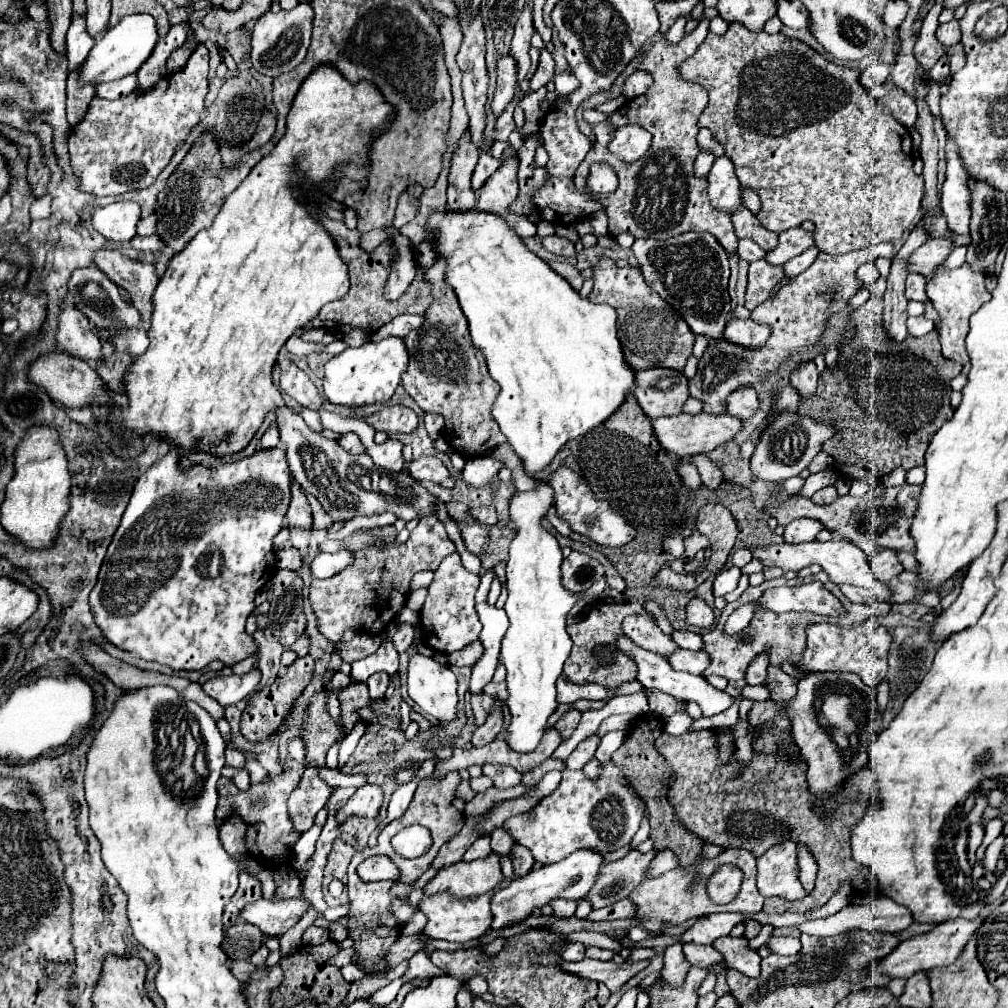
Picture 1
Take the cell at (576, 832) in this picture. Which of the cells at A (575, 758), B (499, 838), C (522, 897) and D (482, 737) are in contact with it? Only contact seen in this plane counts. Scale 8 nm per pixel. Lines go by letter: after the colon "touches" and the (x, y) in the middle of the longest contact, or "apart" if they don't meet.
A: touches (597, 747)
B: touches (510, 834)
C: touches (570, 854)
D: apart

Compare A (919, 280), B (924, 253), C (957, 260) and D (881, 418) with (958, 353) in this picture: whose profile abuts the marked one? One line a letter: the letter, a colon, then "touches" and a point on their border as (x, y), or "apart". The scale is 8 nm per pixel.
A: touches (925, 289)
B: touches (935, 271)
C: touches (953, 268)
D: touches (941, 351)

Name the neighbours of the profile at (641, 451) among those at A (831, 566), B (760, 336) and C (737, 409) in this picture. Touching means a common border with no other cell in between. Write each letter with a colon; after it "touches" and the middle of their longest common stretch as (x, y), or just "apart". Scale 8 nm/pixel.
A: touches (762, 547)
B: apart
C: apart

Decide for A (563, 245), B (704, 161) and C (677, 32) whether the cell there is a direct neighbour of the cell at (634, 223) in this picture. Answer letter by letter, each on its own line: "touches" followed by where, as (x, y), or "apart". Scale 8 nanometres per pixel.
A: apart
B: touches (693, 166)
C: touches (670, 42)

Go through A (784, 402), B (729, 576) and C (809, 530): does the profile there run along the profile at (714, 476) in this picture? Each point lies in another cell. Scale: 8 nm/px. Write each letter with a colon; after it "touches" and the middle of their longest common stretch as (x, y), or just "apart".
A: apart
B: apart
C: apart

